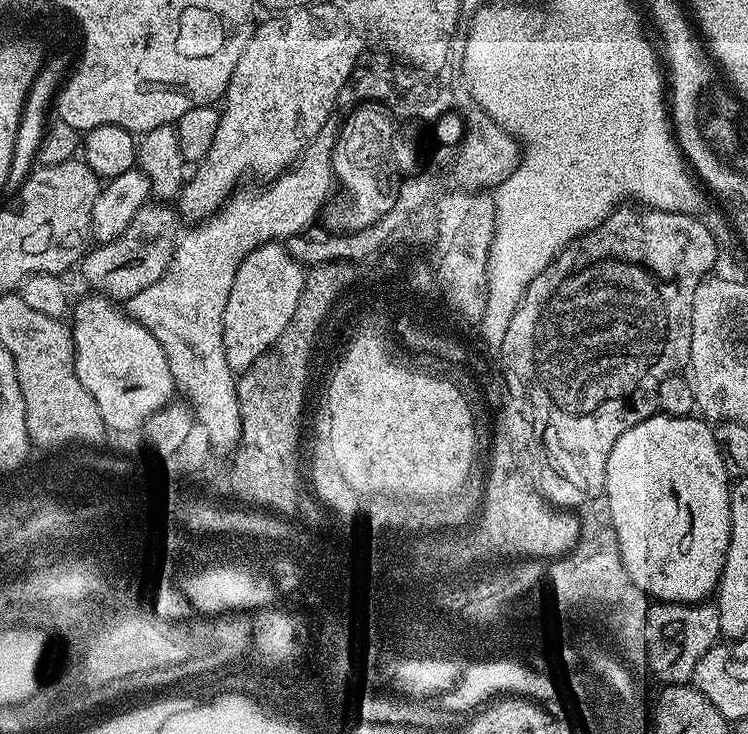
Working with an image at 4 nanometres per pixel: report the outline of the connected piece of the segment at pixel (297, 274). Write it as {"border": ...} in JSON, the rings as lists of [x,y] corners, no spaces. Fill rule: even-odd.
{"border":[[[283,243],[263,244],[254,249],[238,266],[234,286],[224,311],[222,342],[226,362],[233,372],[243,374],[263,352],[268,351],[286,330],[303,289],[305,269],[294,259]]]}

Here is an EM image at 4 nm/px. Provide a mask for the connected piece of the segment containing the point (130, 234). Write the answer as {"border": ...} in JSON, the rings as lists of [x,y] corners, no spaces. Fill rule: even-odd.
{"border":[[[146,202],[134,214],[130,226],[122,230],[113,240],[93,247],[78,265],[78,272],[84,275],[89,289],[112,302],[127,302],[134,294],[142,294],[146,286],[154,286],[158,278],[168,269],[172,252],[176,249],[178,232],[172,227],[178,221],[178,212],[168,202]]]}

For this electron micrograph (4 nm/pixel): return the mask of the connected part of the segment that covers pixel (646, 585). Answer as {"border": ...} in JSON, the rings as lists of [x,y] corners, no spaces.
{"border":[[[657,414],[649,420],[643,420],[638,426],[626,430],[618,442],[614,442],[614,450],[610,450],[610,458],[606,462],[606,482],[604,491],[609,498],[610,511],[613,515],[614,530],[617,531],[621,562],[629,578],[631,587],[637,593],[649,592],[656,602],[666,604],[699,604],[707,601],[715,593],[720,575],[726,562],[726,550],[730,542],[730,477],[724,470],[724,457],[721,445],[716,439],[716,433],[703,419],[692,416],[665,416]]]}

